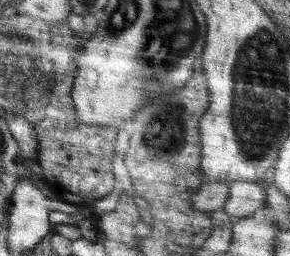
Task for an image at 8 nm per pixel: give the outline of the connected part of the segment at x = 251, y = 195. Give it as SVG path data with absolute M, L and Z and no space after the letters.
M239 181L231 182L229 185L228 198L221 209L230 216L237 219L244 218L261 206L267 205L266 191L256 182Z

